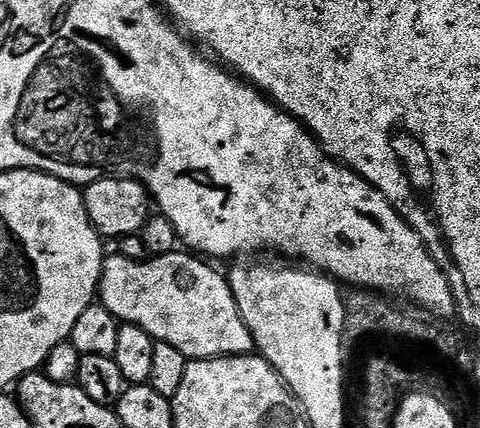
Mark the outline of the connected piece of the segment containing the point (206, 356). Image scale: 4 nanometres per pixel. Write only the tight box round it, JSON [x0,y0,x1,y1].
[97,251,256,361]

